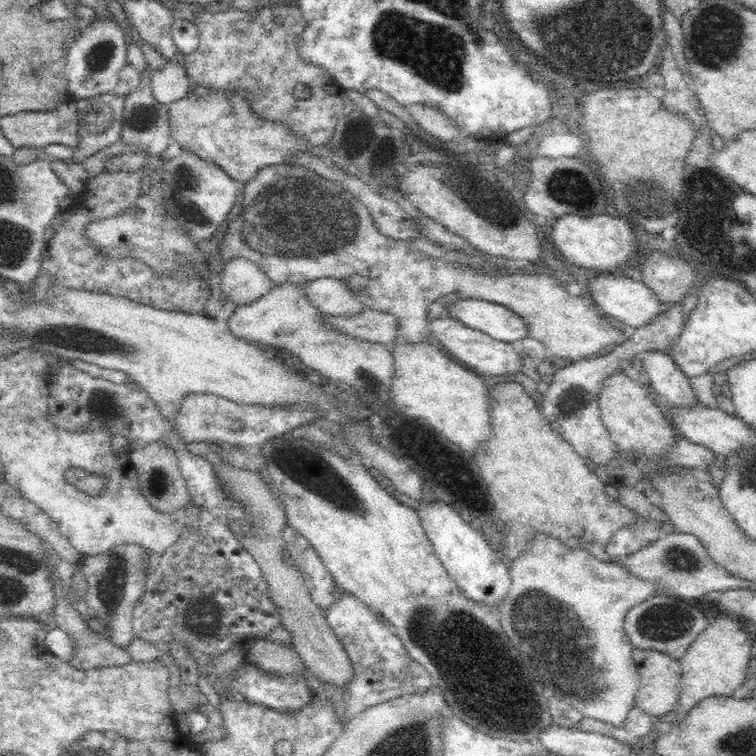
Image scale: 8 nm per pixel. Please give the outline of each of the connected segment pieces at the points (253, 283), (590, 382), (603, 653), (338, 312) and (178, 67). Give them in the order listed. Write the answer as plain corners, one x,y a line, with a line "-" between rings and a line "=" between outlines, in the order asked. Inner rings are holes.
234,258
232,262
228,262
220,276
222,296
236,306
248,306
252,302
258,302
274,288
274,280
268,278
264,270
260,270
254,262
246,258
=
674,302
670,304
670,308
660,314
660,318
656,318
654,322
640,326
640,328
632,328
630,334
632,338
628,338
628,342
624,342
622,346
618,346
616,350
606,352
606,356
600,358
592,358
592,360
584,360
584,362
574,362
562,370
558,370
550,382
548,392
542,394
542,408
540,414
546,418
546,422
550,422
550,428
560,434
578,454
580,458
590,458
592,462
588,466
598,466
604,468
606,464
612,462
614,452
618,452
616,444
610,438
610,432
606,428
606,424
602,422
602,414
600,414
600,402
598,402
598,392
604,384
604,380
608,376
612,376
618,370
626,370
620,364
628,362
632,364
632,360
636,358
636,354
646,352
646,350
660,350
660,352
668,352
668,348
676,342
676,338
682,334
684,326
682,326
682,302
=
534,534
534,536
536,538
532,538
528,542
528,548
522,552
522,556
514,558
512,568
508,568
510,570
510,578
512,578
512,586
508,588
508,594
504,596
502,604
498,604
498,608
496,608
498,610
496,614
498,614
498,618
500,618
500,622
502,622
504,630
506,630
506,636
522,652
522,658
526,660
528,668
536,674
536,678
540,682
544,682
546,686
552,686
554,694
558,698
566,700
572,708
576,708
578,712
582,712
584,716
588,716
588,718
592,718
596,722
604,722
608,726
624,726
624,722
628,718
628,712
636,706
636,694
638,694
640,682
642,682
638,666
634,664
634,652
632,652
634,646
632,646
628,634
624,632
624,616
636,604
640,604
640,602
644,602
644,600
648,600
648,598
652,598
656,594
662,594
662,588
660,588
660,584
654,584
654,582
648,582
648,580
642,580
642,578
630,574
628,570
624,570
622,566
618,566
614,562
600,562
588,550
572,550
562,540
550,538
548,534
=
316,278
300,282
306,298
322,312
330,316
352,318
366,310
366,306
352,294
352,290
336,278
=
172,56
170,62
162,68
152,72
152,84
150,84
154,98
162,104
170,104
176,100
184,100
186,96
192,94
194,84
184,68
182,56

